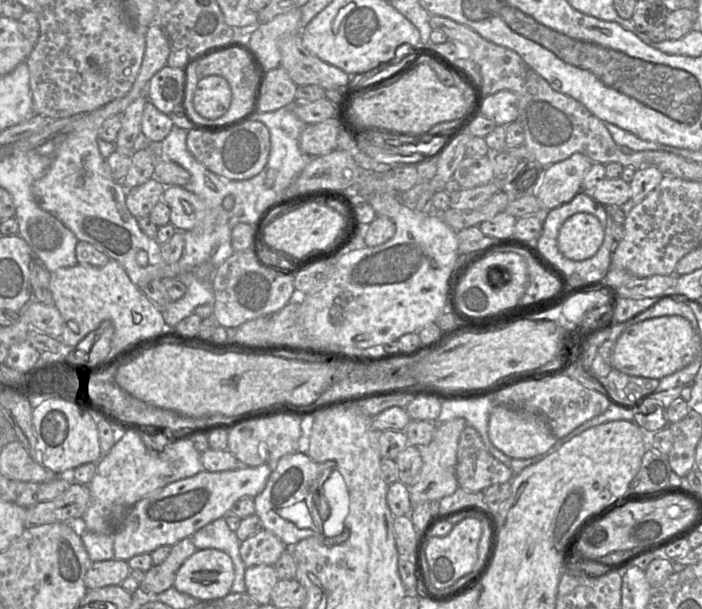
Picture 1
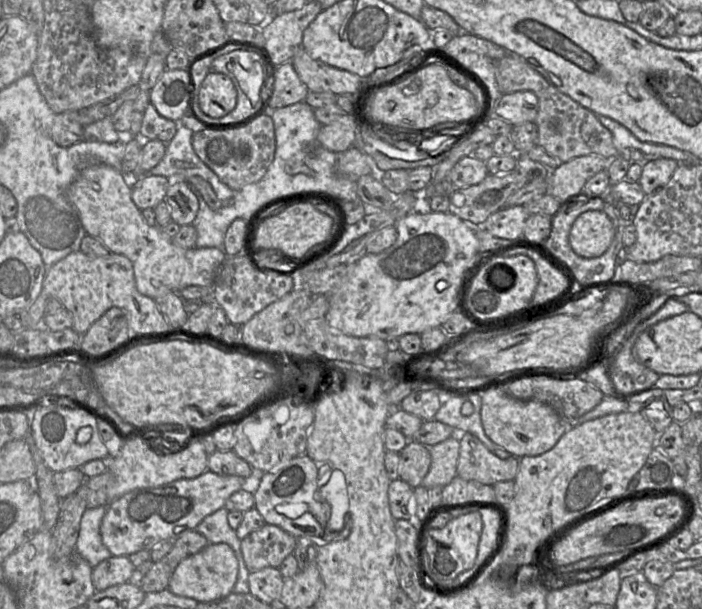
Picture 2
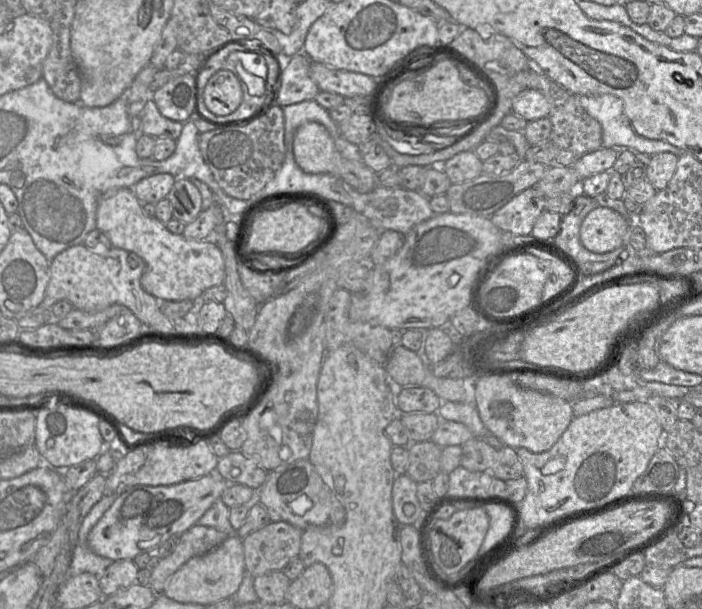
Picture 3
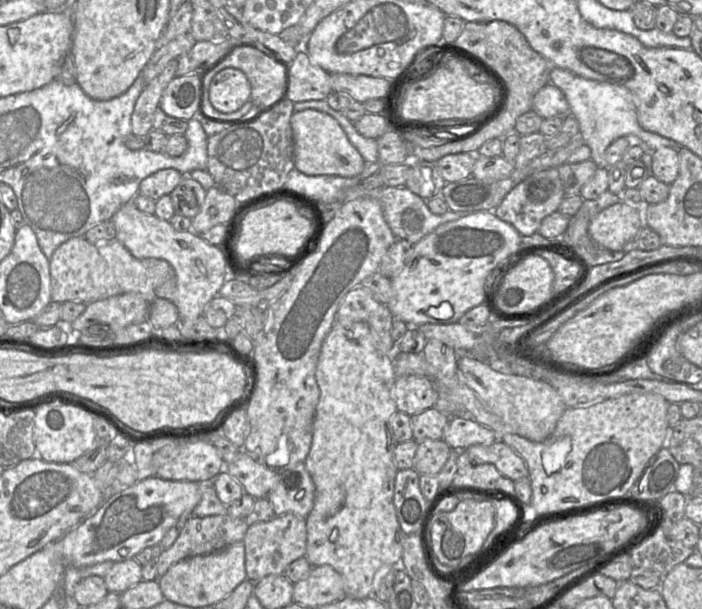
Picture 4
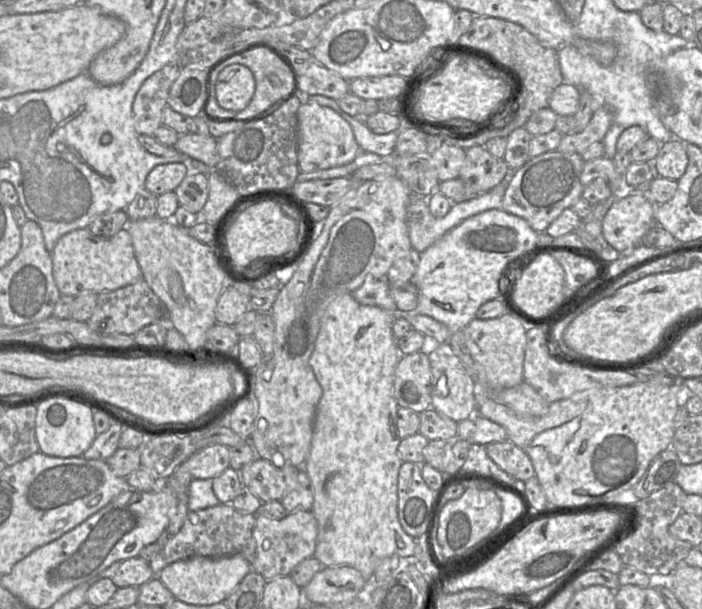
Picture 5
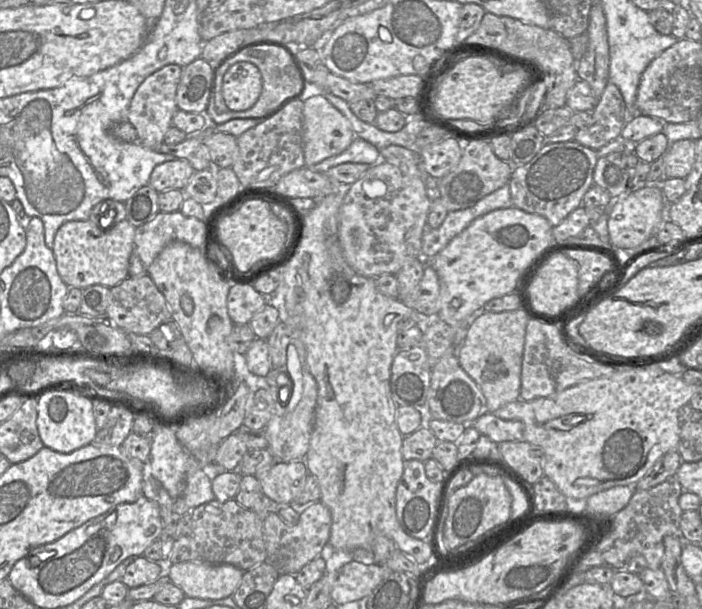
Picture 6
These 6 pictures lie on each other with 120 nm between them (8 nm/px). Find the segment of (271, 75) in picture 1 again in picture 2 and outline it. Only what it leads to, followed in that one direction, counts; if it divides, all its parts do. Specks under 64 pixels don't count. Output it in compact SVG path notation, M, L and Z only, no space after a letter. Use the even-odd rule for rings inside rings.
M291 61L275 65L273 87L266 109L277 109L305 101L308 93L307 86L300 80Z

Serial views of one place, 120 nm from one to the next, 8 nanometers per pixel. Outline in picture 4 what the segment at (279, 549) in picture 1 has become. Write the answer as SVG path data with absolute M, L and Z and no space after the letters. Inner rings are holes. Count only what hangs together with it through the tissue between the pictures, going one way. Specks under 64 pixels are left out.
M283 514L249 526L243 543L247 579L253 583L273 574L284 574L295 560L305 557L307 546L306 519L294 514Z

